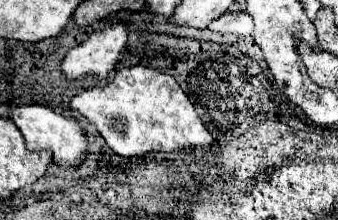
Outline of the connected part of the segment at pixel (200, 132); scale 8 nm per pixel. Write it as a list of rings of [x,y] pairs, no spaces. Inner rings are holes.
[[[135,65],[121,69],[105,87],[97,85],[75,95],[69,107],[95,123],[105,143],[121,157],[145,155],[151,151],[177,151],[183,147],[205,147],[213,143],[213,137],[201,123],[179,83],[171,75],[151,67]]]

